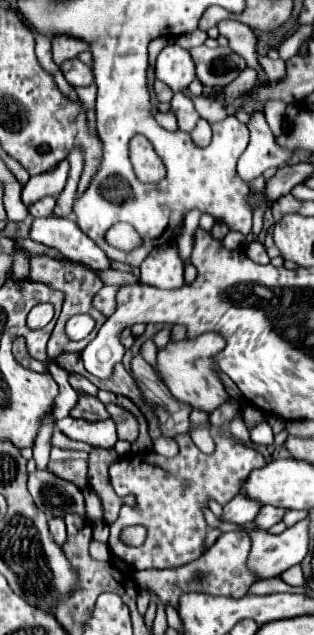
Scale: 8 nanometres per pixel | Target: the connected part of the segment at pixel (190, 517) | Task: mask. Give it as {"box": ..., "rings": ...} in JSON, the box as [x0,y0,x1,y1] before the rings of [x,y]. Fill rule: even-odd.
{"box":[109,433,265,569],"rings":[[[189,433],[175,437],[179,453],[171,459],[155,453],[127,453],[119,457],[109,467],[109,479],[119,497],[133,493],[139,501],[137,507],[123,505],[115,523],[111,523],[109,549],[115,557],[129,563],[133,569],[167,569],[179,567],[189,561],[199,559],[205,553],[205,537],[209,525],[203,515],[203,507],[215,499],[219,505],[225,505],[233,495],[241,491],[243,481],[253,469],[265,465],[265,457],[231,435],[215,435],[215,451],[205,455],[191,441]],[[129,525],[145,525],[147,539],[141,547],[129,547],[121,541],[121,531]]]}

